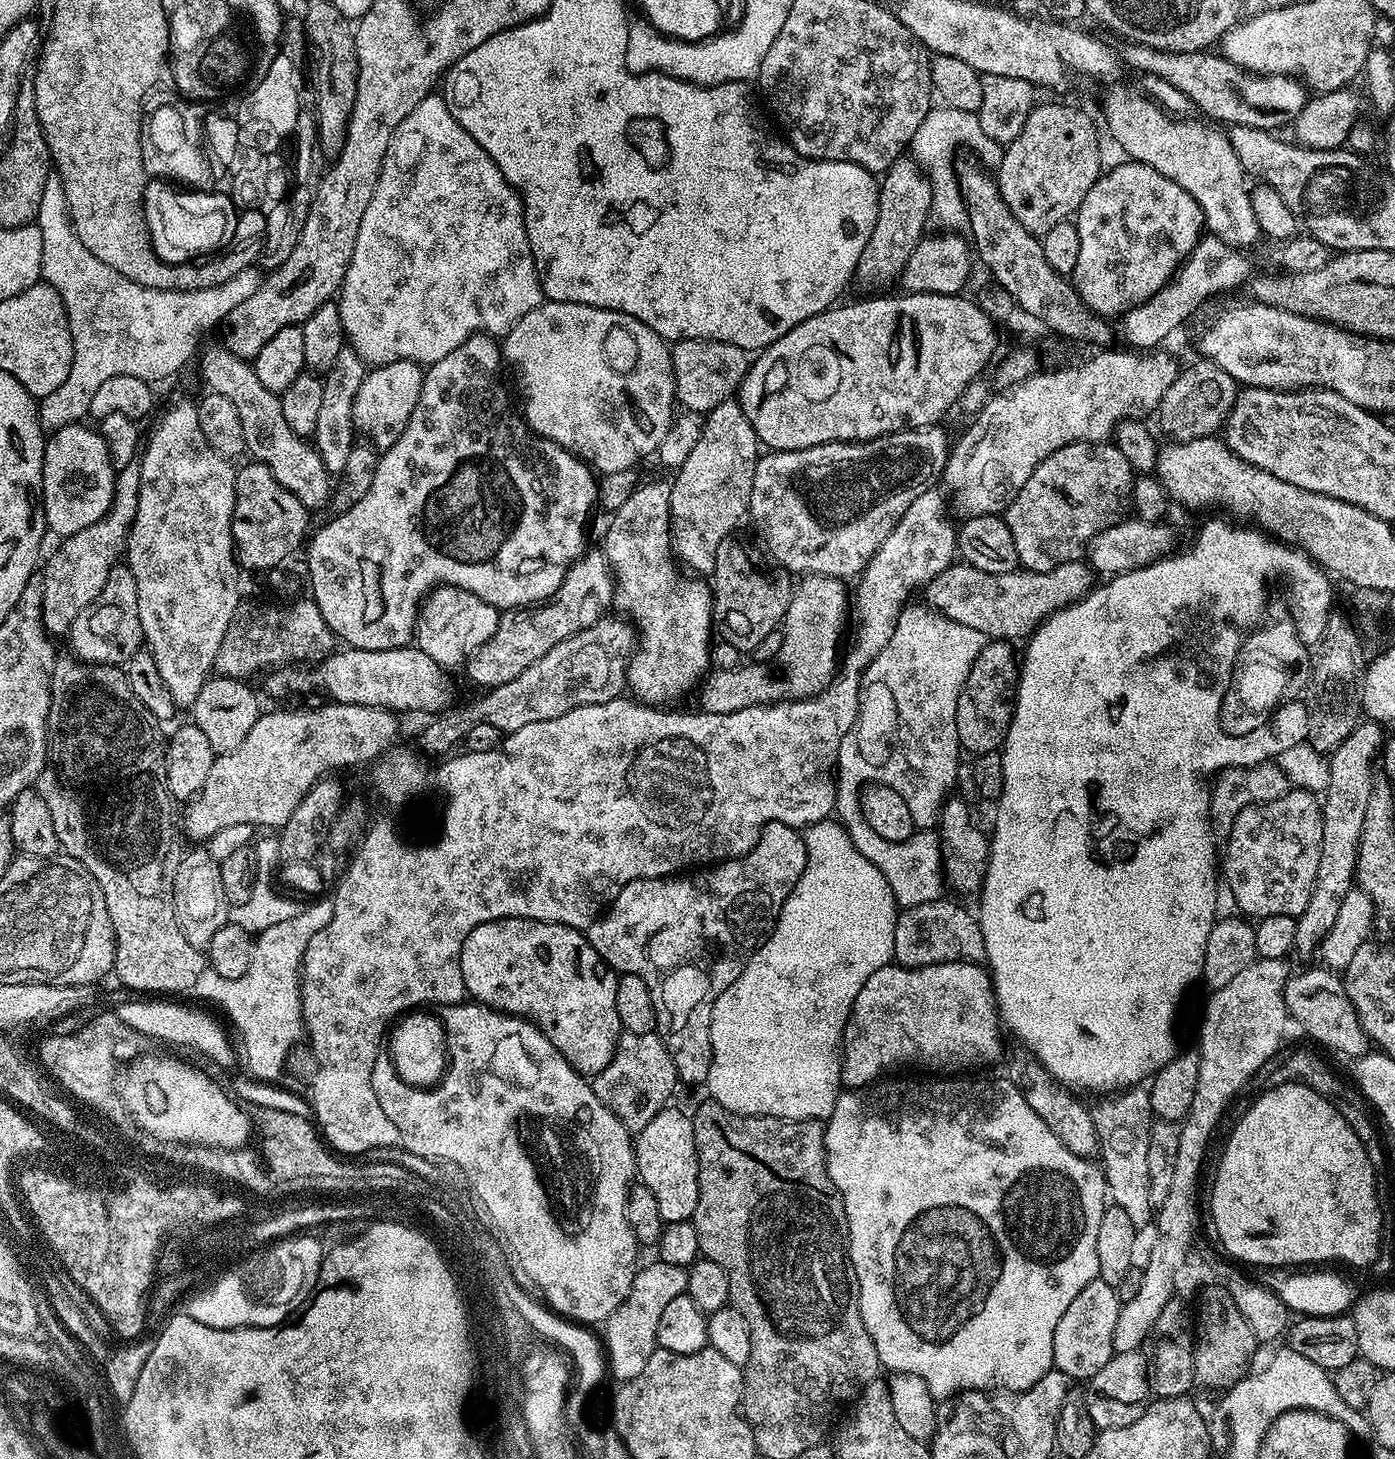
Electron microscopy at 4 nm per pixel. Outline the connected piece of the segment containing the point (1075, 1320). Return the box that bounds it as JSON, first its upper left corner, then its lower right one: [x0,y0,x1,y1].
[1053,1277,1120,1382]

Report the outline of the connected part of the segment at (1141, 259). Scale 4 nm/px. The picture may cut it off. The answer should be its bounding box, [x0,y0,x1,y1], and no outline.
[1070,160,1205,318]

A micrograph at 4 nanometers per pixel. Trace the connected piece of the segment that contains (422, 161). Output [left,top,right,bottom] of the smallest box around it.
[338,94,546,366]

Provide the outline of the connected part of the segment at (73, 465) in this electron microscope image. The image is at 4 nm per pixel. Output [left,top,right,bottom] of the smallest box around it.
[44,423,116,538]

